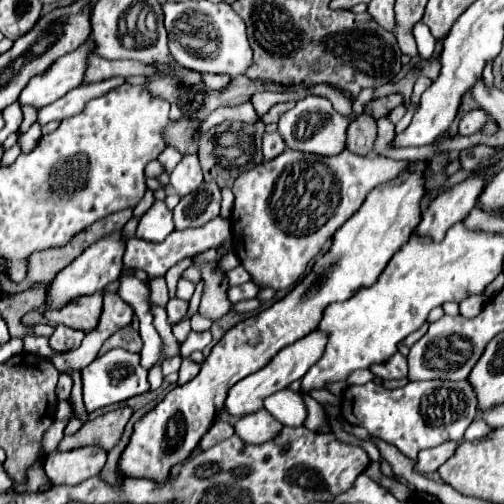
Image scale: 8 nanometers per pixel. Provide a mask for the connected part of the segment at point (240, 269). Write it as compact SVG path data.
M236 266L226 276L228 276L228 282L252 282L252 276L244 270L244 266Z

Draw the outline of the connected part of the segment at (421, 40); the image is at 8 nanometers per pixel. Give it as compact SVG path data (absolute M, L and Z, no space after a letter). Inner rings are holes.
M422 22L414 24L414 38L418 44L420 58L432 58L432 54L436 52L436 38L430 34L426 24L422 24Z

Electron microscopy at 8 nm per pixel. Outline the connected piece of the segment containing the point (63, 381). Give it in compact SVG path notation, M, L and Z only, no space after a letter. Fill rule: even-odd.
M62 374L58 380L58 388L56 388L58 398L68 398L70 390L72 390L72 378L68 374Z

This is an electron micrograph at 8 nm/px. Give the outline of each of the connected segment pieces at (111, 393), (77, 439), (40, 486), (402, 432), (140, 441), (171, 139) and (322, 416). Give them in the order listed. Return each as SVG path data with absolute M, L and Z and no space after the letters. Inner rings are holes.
M110 350L108 354L88 364L82 370L82 384L84 384L84 406L88 412L94 412L98 408L104 408L116 402L124 402L132 396L138 396L150 390L148 370L140 366L140 354L122 352L122 350Z
M118 408L112 412L106 412L90 422L86 422L76 434L72 436L64 436L62 442L58 444L60 450L72 450L72 448L80 448L80 446L88 446L88 444L98 444L104 450L110 450L118 444L122 430L126 426L126 422L132 416L132 408Z
M38 462L28 470L28 484L16 484L13 489L18 492L24 492L24 490L42 492L44 488L48 488L48 476L42 470L42 462Z
M466 380L408 382L398 390L386 390L380 384L368 382L344 390L340 414L348 424L364 426L372 436L394 444L404 456L416 458L420 450L434 448L446 440L462 440L464 430L476 416L476 394Z
M416 162L410 170L406 170L406 174L400 174L400 178L372 190L362 208L334 234L332 248L316 260L312 272L298 286L294 286L290 294L260 314L230 328L212 348L198 376L188 384L170 390L156 408L146 412L134 424L130 442L118 460L118 478L120 474L132 474L132 478L152 478L156 482L170 478L172 466L184 462L192 454L200 438L216 420L218 408L224 408L228 390L238 380L258 372L284 346L294 344L298 338L314 332L324 308L330 302L344 302L360 288L368 288L378 282L390 258L410 240L414 226L420 222L420 200L424 196L422 168L424 164Z
M182 118L180 122L170 122L166 130L166 142L168 146L176 146L182 154L194 154L196 144L194 144L194 134L196 134L198 122Z
M304 396L304 402L306 402L306 408L308 408L308 418L304 422L306 428L310 430L322 430L322 426L328 426L328 420L326 420L326 410L322 404L318 404L314 398L310 396Z

